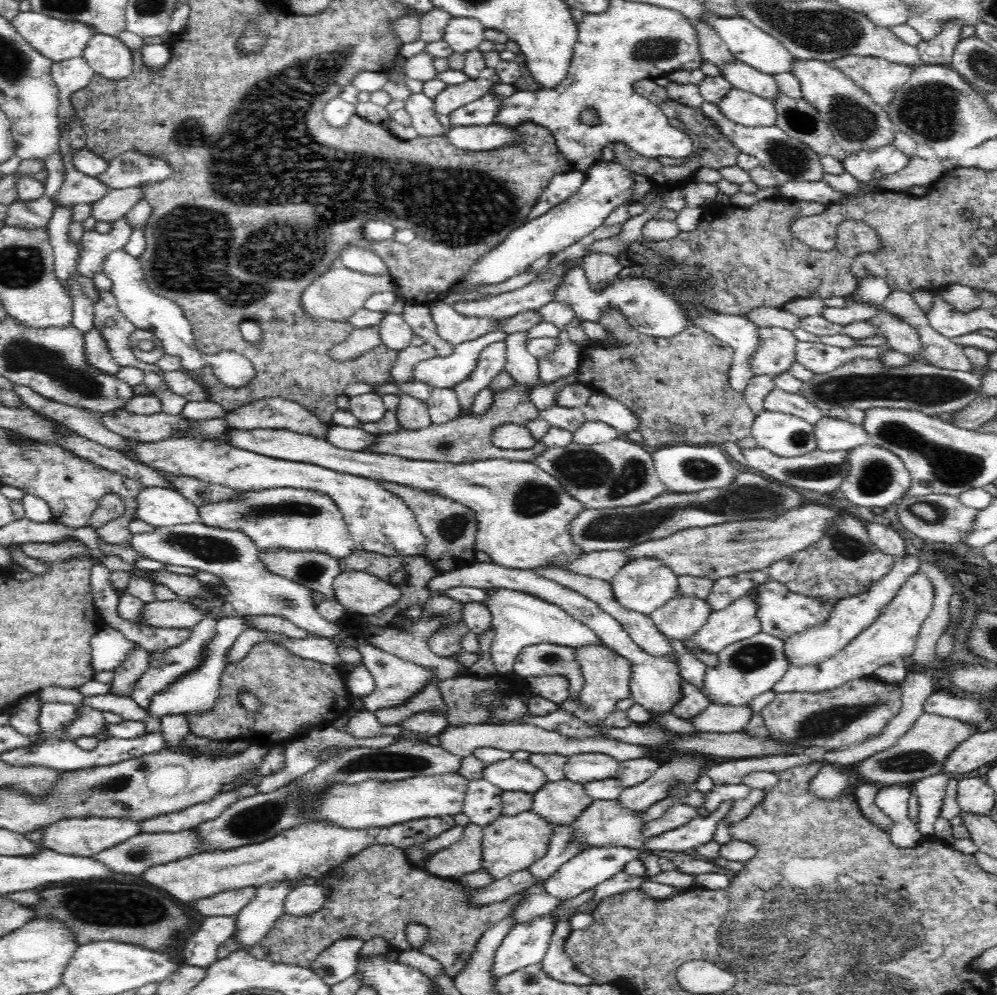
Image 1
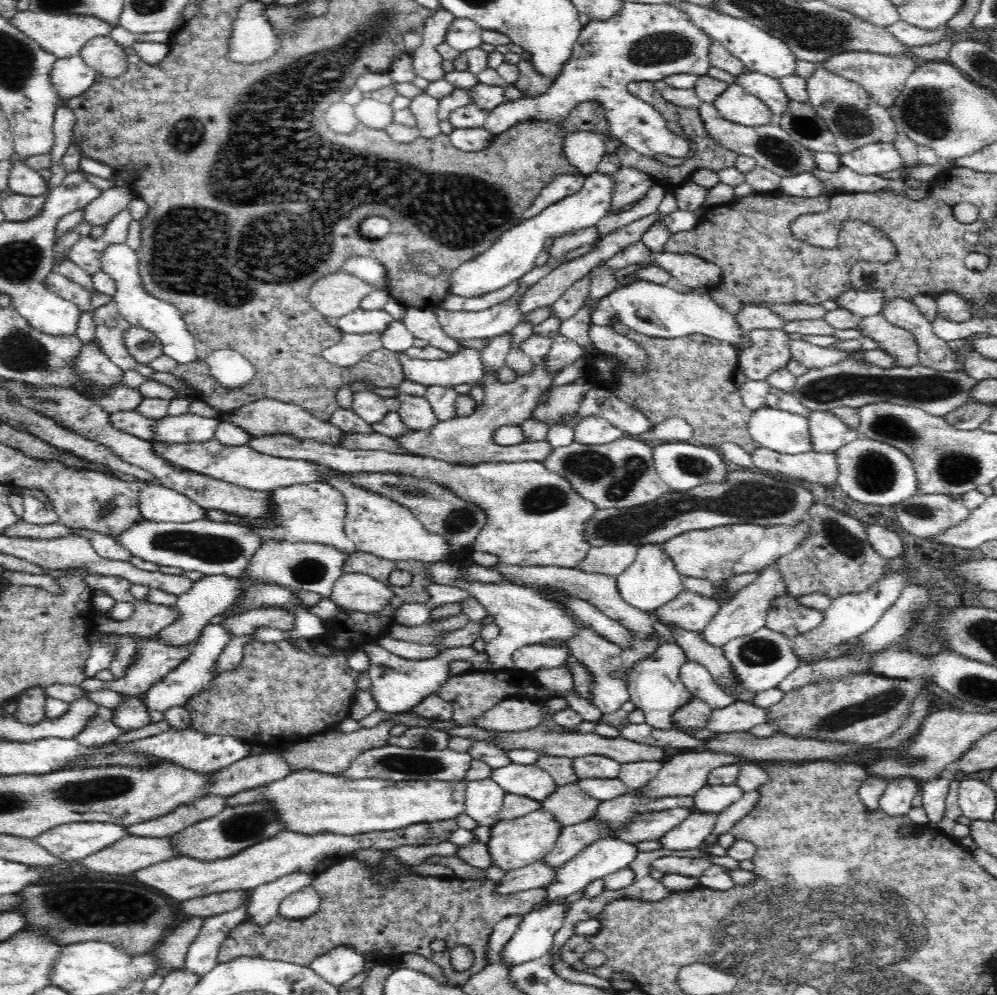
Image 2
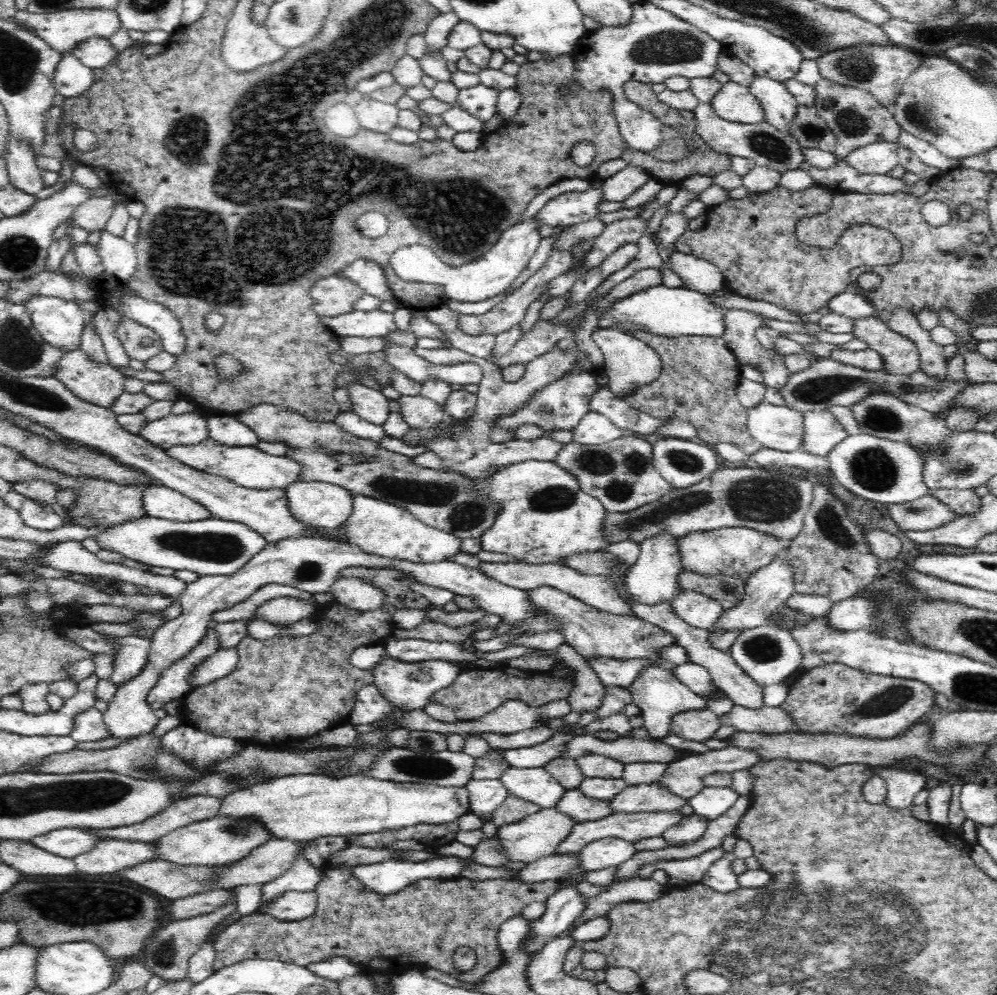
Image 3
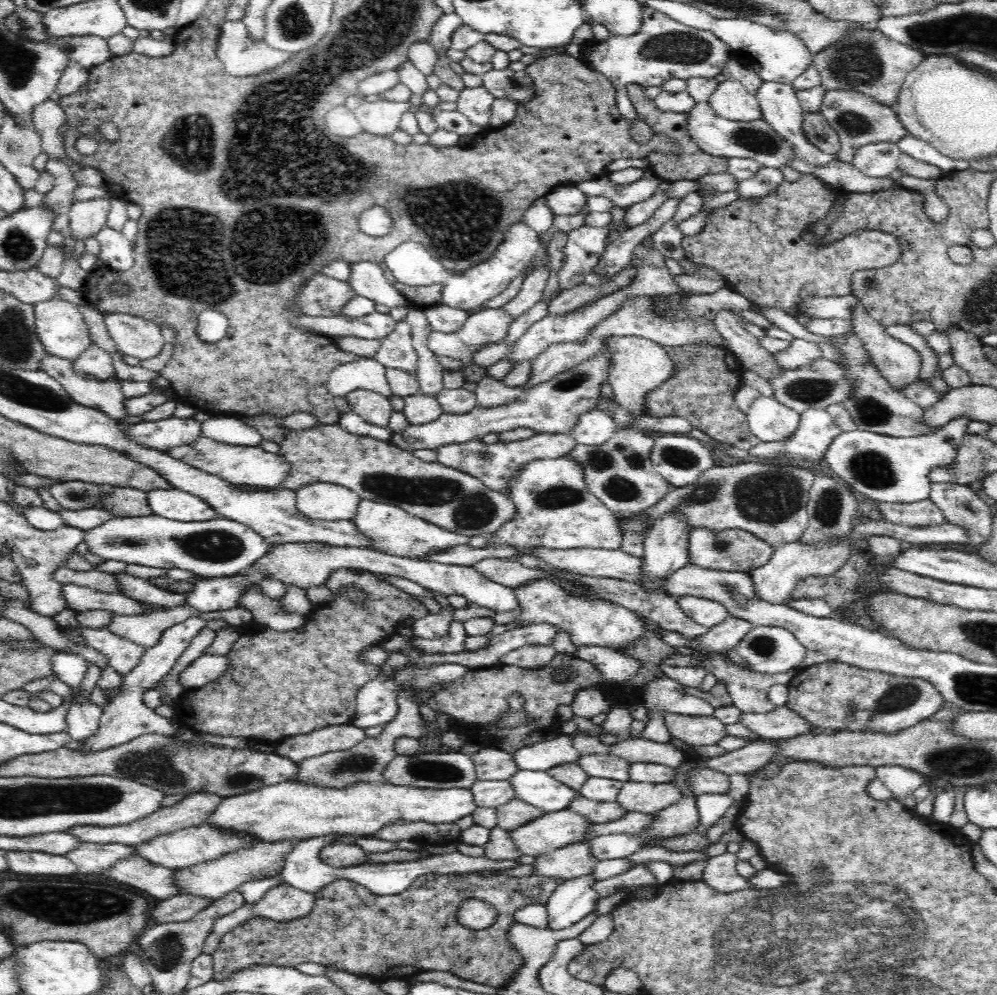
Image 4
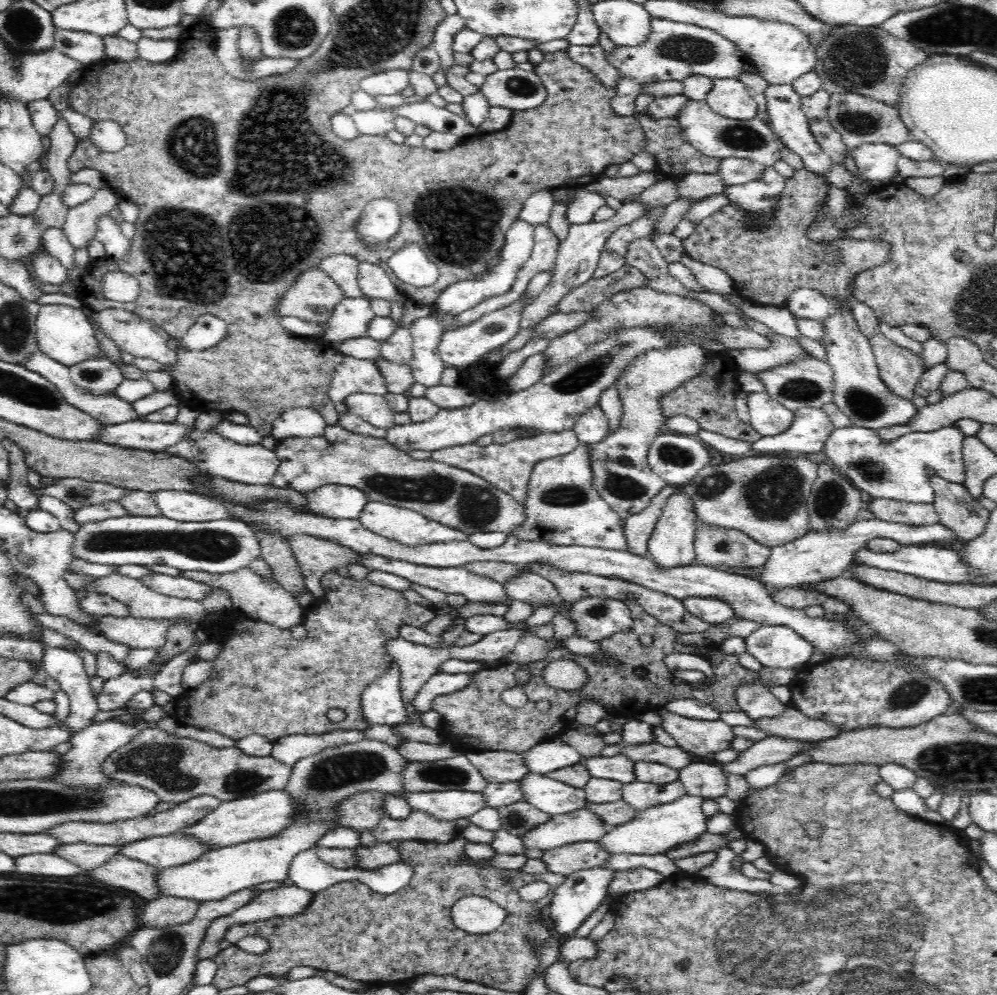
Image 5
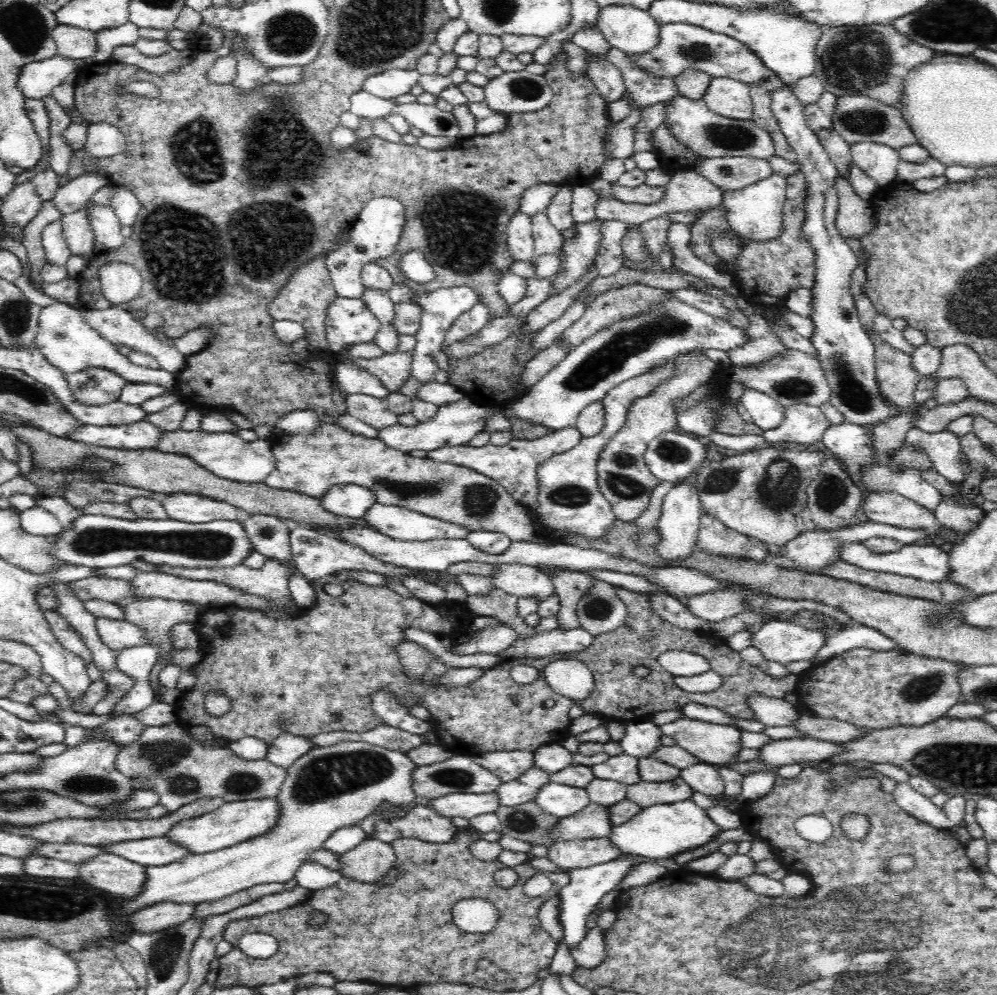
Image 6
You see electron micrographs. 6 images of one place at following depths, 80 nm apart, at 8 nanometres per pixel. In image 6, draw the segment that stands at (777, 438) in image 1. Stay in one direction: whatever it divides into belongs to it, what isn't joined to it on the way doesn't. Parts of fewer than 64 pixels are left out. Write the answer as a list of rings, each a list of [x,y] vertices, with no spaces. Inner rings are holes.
[[[746,388],[739,402],[750,413],[753,423],[762,430],[778,428],[786,416],[786,407],[778,400],[753,389]]]

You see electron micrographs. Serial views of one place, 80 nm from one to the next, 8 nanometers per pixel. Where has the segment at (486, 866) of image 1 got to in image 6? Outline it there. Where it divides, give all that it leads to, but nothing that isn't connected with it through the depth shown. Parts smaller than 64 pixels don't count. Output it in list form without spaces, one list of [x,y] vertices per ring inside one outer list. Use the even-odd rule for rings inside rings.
[[[590,801],[580,812],[559,817],[549,836],[554,843],[578,838],[602,838],[611,833],[612,827],[607,807]]]

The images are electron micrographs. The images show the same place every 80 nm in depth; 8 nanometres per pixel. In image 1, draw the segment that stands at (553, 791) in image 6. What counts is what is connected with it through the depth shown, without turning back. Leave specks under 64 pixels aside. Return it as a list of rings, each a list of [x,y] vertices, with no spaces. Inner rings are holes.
[[[514,757],[485,764],[483,778],[503,791],[524,791],[532,794],[548,781],[544,772],[529,760],[516,760]]]

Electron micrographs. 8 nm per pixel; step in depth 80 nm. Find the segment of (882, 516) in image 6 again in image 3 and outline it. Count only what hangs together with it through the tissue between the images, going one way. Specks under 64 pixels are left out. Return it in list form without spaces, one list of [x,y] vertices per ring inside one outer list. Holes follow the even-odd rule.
[[[930,492],[907,503],[890,504],[888,508],[894,520],[893,527],[914,532],[941,528],[958,518],[958,513]]]

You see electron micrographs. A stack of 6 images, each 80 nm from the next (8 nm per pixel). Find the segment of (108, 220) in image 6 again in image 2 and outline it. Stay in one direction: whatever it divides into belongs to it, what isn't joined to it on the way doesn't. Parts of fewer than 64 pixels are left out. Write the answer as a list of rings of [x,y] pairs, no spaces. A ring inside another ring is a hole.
[[[126,243],[110,244],[103,253],[102,271],[106,272],[116,283],[113,300],[119,313],[131,324],[153,332],[161,340],[163,354],[177,360],[180,366],[196,365],[198,353],[194,347],[194,335],[188,331],[186,321],[180,315],[176,306],[166,300],[153,298],[140,280],[139,257],[136,251],[130,249]]]

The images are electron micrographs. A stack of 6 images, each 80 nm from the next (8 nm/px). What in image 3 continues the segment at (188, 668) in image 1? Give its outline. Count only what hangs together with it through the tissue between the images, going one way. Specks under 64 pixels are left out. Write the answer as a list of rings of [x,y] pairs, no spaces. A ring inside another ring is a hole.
[[[126,636],[126,637],[106,637],[107,640],[115,642],[117,644],[117,656],[114,660],[113,676],[111,677],[112,683],[120,687],[122,684],[130,683],[130,680],[137,678],[148,665],[150,648],[152,645],[151,640],[148,638],[140,638],[138,636]]]

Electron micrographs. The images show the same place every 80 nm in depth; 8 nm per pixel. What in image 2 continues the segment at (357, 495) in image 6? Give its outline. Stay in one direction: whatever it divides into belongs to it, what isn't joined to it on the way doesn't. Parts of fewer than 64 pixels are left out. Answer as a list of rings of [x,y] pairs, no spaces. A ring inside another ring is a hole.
[[[308,482],[308,484],[294,484],[284,488],[276,488],[271,491],[271,508],[273,517],[271,523],[265,527],[252,527],[244,523],[238,515],[220,511],[218,509],[206,509],[206,518],[214,522],[222,521],[228,524],[240,524],[246,526],[250,532],[257,534],[261,542],[268,540],[287,540],[288,542],[316,542],[336,547],[346,554],[352,554],[353,544],[344,532],[346,501],[344,495],[326,482]]]

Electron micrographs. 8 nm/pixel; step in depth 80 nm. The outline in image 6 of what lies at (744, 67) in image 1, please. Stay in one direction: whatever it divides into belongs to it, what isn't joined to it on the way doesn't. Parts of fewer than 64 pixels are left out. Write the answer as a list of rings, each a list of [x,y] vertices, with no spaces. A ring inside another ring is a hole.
[[[782,85],[771,92],[771,101],[772,113],[774,113],[776,121],[778,121],[778,127],[784,133],[790,148],[796,152],[800,171],[806,176],[809,183],[809,196],[806,201],[806,220],[802,224],[802,234],[806,235],[806,241],[810,243],[810,247],[814,250],[817,259],[816,278],[814,278],[814,286],[812,286],[814,312],[810,314],[810,319],[814,321],[814,334],[812,334],[810,340],[814,345],[814,349],[818,351],[817,358],[822,363],[822,369],[824,369],[826,380],[831,389],[830,402],[844,415],[848,423],[867,425],[886,422],[894,416],[901,415],[902,411],[893,408],[883,398],[878,379],[876,379],[875,346],[866,329],[862,326],[860,319],[858,319],[854,297],[850,293],[850,278],[854,269],[858,267],[858,258],[844,241],[844,236],[839,233],[836,226],[839,207],[839,197],[836,192],[836,180],[840,176],[838,169],[831,162],[817,134],[808,127],[804,115],[804,105],[802,105],[802,101],[798,99],[798,96],[793,93],[793,90],[788,85]]]

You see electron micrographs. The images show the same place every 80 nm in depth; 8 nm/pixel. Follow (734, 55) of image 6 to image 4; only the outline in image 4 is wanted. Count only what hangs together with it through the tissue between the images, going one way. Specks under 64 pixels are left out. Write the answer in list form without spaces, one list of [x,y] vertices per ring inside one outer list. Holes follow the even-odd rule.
[[[646,5],[641,7],[642,26],[633,35],[624,37],[610,33],[603,41],[595,38],[580,40],[580,44],[586,48],[581,61],[610,79],[616,89],[615,101],[619,114],[632,123],[630,135],[632,135],[632,141],[638,145],[647,144],[655,134],[649,124],[638,115],[636,107],[630,100],[627,93],[629,84],[636,83],[647,89],[660,86],[673,78],[685,81],[694,76],[715,78],[718,73],[723,73],[725,62],[733,56],[731,48],[723,40],[714,36],[713,32],[686,26]]]

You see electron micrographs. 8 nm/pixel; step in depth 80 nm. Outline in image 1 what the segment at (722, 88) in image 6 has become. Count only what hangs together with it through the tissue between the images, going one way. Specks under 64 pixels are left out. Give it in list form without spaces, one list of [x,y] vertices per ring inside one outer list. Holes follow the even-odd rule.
[[[732,88],[718,107],[727,120],[744,127],[775,126],[777,122],[775,104],[770,99],[738,88]]]

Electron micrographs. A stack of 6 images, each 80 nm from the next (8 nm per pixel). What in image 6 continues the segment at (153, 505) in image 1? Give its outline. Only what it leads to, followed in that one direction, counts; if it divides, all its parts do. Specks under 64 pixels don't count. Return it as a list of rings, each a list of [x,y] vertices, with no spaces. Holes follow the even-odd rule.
[[[185,492],[157,495],[167,518],[191,523],[211,520],[236,520],[236,506],[207,496]]]

